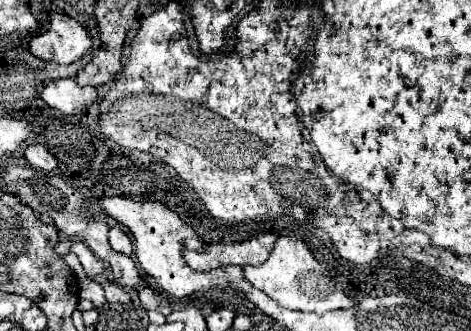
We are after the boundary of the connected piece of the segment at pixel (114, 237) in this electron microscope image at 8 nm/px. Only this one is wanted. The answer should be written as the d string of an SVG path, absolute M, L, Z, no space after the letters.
M111 227L109 229L109 243L115 251L119 253L125 253L125 255L131 255L133 251L133 245L131 245L131 239L125 235L125 231L121 227Z

